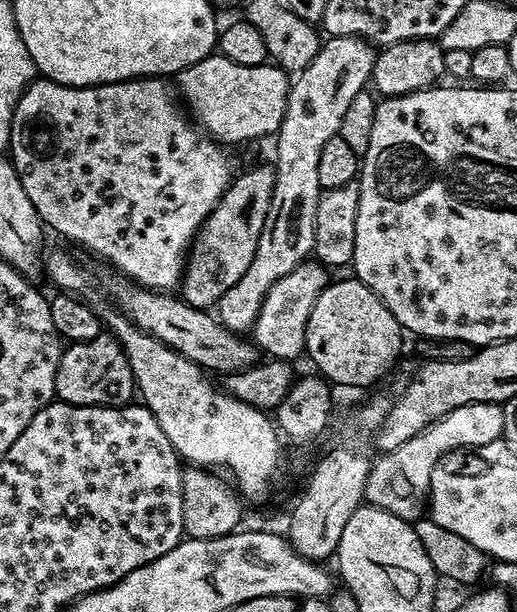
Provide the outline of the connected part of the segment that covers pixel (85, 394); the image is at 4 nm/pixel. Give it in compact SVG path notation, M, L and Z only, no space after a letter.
M97 341L85 345L75 354L68 348L61 353L60 366L57 368L55 397L61 402L75 406L114 406L128 404L134 398L134 379L128 358L115 341Z

